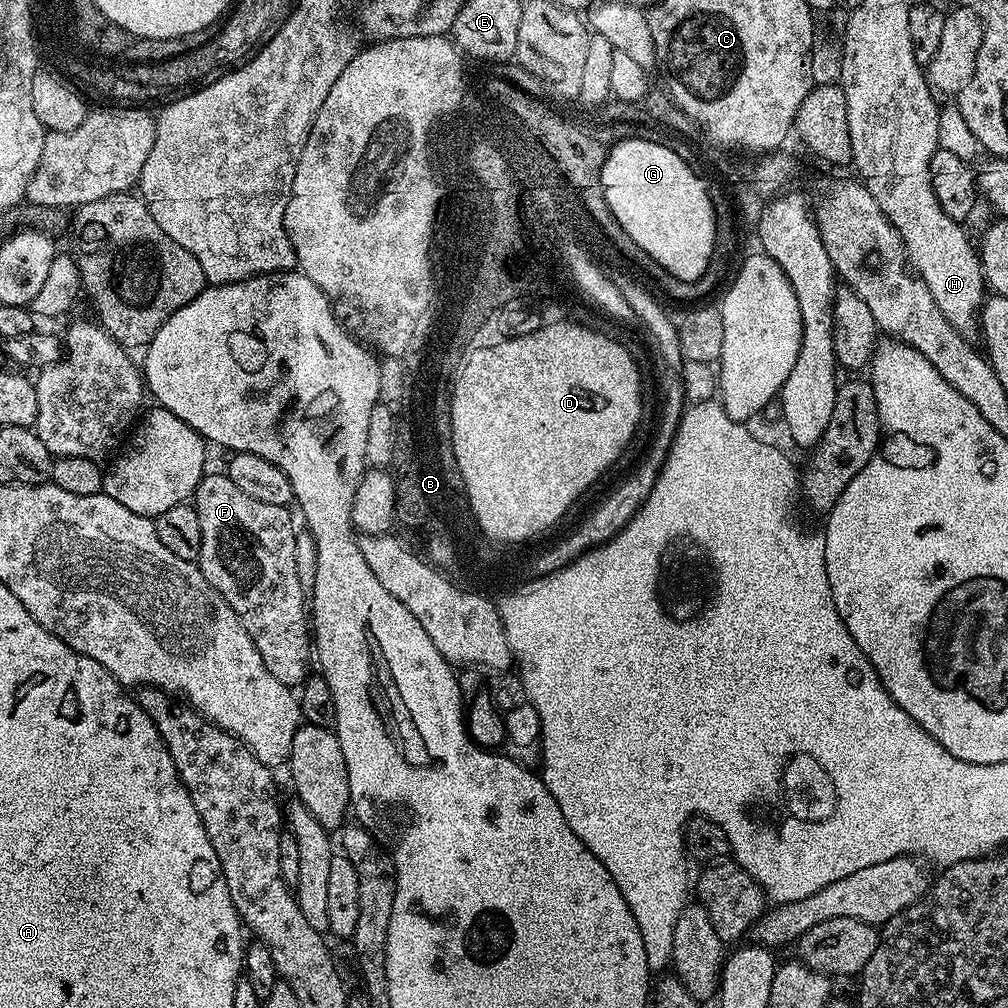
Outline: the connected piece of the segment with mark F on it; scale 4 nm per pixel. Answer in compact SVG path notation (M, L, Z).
M206 474L200 479L194 493L194 507L202 526L200 573L240 615L246 634L250 634L258 654L262 654L262 662L266 662L266 670L283 684L303 684L310 675L310 616L306 611L306 588L300 585L300 572L296 569L296 532L292 529L289 509L270 506L270 502L258 502L258 498L250 498L250 494L242 494L226 474Z

